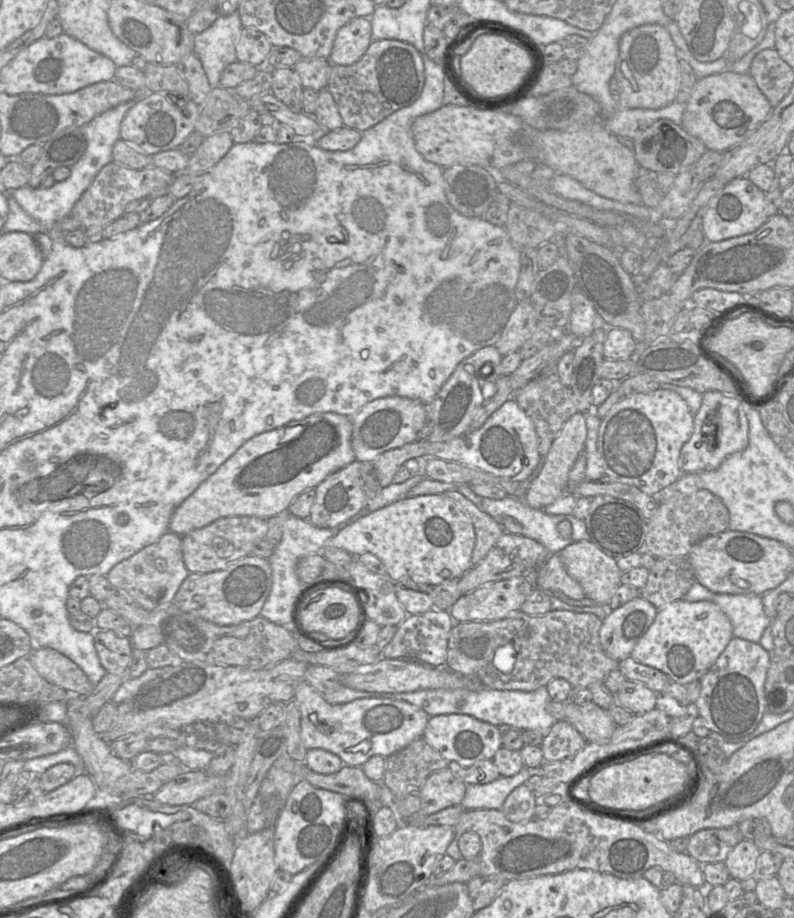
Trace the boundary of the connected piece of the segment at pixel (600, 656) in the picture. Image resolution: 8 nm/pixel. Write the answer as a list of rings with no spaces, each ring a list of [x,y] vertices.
[[[551,610],[544,615],[533,616],[524,612],[518,611],[510,614],[509,616],[493,621],[469,621],[455,623],[451,629],[446,657],[446,667],[463,676],[474,678],[484,687],[496,690],[520,690],[520,691],[534,691],[541,686],[546,686],[549,681],[555,678],[563,678],[567,680],[572,686],[588,687],[592,683],[603,682],[605,677],[613,670],[619,667],[619,661],[613,660],[603,651],[599,631],[603,620],[592,613],[577,613],[567,610]]]

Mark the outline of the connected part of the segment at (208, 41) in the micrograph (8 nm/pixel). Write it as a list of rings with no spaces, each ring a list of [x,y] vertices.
[[[238,11],[220,15],[207,29],[194,34],[194,53],[199,58],[211,88],[219,86],[220,76],[224,68],[237,61],[236,43],[243,25]]]

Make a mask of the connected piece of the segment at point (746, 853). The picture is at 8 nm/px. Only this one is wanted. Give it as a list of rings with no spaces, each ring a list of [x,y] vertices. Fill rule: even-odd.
[[[743,839],[728,854],[724,861],[730,877],[739,881],[751,878],[757,873],[757,861],[761,850],[752,842]]]

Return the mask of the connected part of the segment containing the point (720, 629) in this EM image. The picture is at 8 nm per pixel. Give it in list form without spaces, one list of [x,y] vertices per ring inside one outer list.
[[[674,601],[657,610],[656,617],[635,645],[630,657],[686,685],[699,680],[716,662],[733,638],[732,624],[718,605],[710,601]]]

